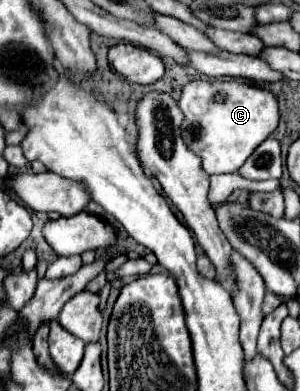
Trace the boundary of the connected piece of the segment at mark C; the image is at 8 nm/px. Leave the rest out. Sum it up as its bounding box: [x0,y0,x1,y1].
[180,80,278,174]

